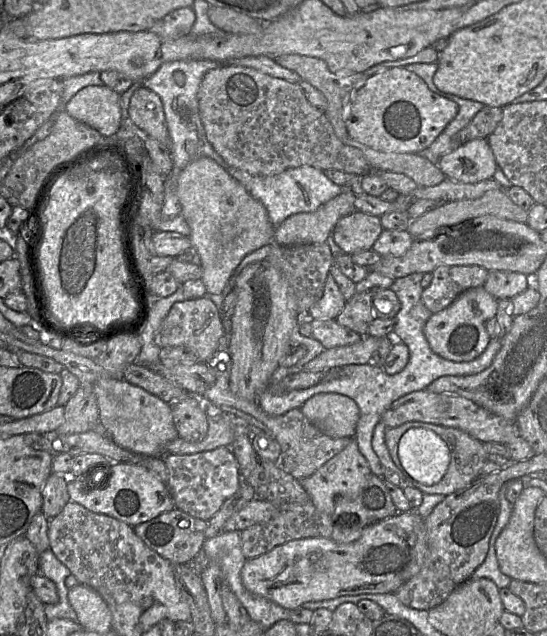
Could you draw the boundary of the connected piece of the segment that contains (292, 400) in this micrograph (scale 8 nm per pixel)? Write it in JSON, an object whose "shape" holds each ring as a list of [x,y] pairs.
{"shape":[[[413,273],[395,279],[390,287],[390,290],[396,294],[401,304],[399,312],[394,317],[395,327],[392,335],[395,340],[404,343],[409,350],[409,361],[402,371],[396,374],[388,374],[380,366],[370,362],[366,364],[346,365],[342,366],[344,369],[343,376],[339,378],[327,382],[319,382],[305,389],[278,392],[275,382],[288,374],[287,368],[279,366],[272,375],[267,388],[258,397],[258,404],[261,409],[269,415],[278,416],[289,410],[299,409],[305,401],[319,393],[338,393],[348,396],[356,402],[359,408],[359,420],[354,436],[359,451],[367,460],[371,474],[382,477],[383,466],[372,448],[372,437],[374,428],[381,421],[385,410],[400,397],[414,391],[426,389],[430,383],[439,377],[473,375],[483,371],[490,366],[494,356],[501,348],[501,340],[491,338],[482,354],[471,361],[464,362],[447,360],[434,353],[424,335],[424,326],[432,315],[421,300],[421,294],[424,289],[421,281],[424,276],[424,273]]]}

